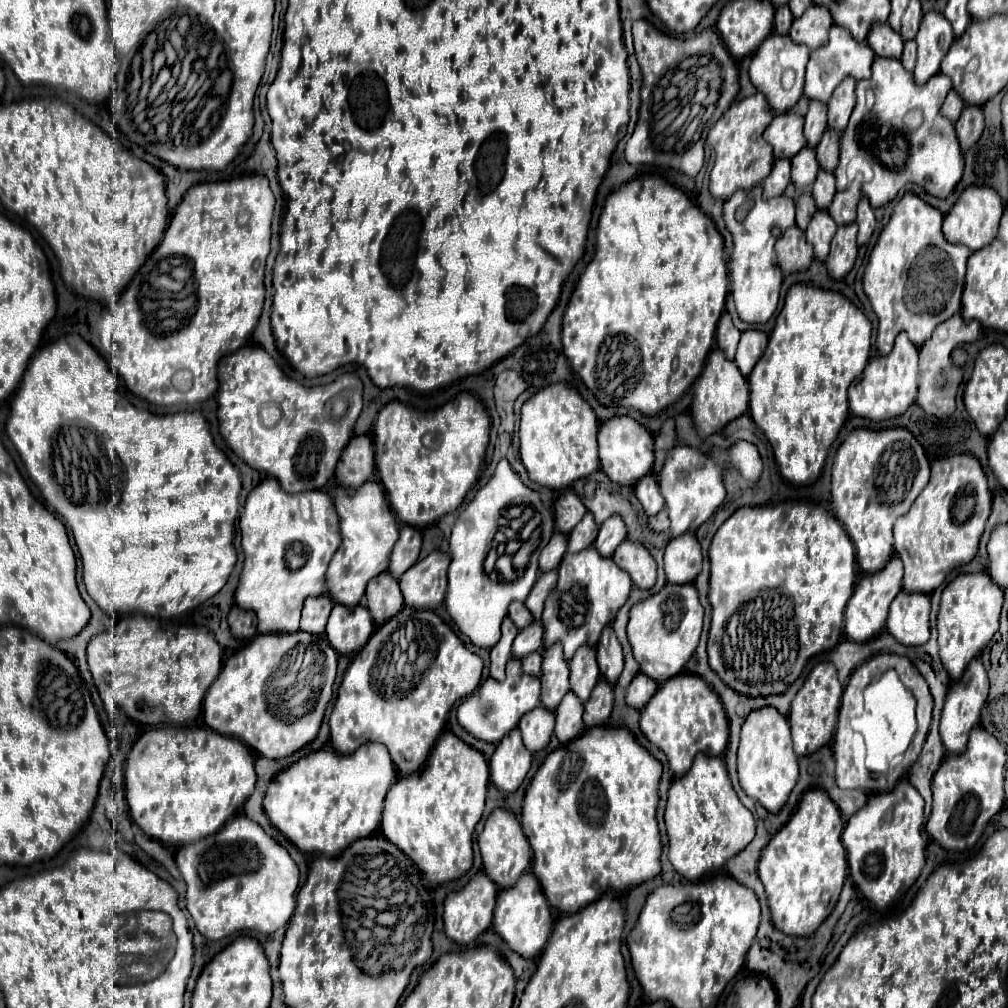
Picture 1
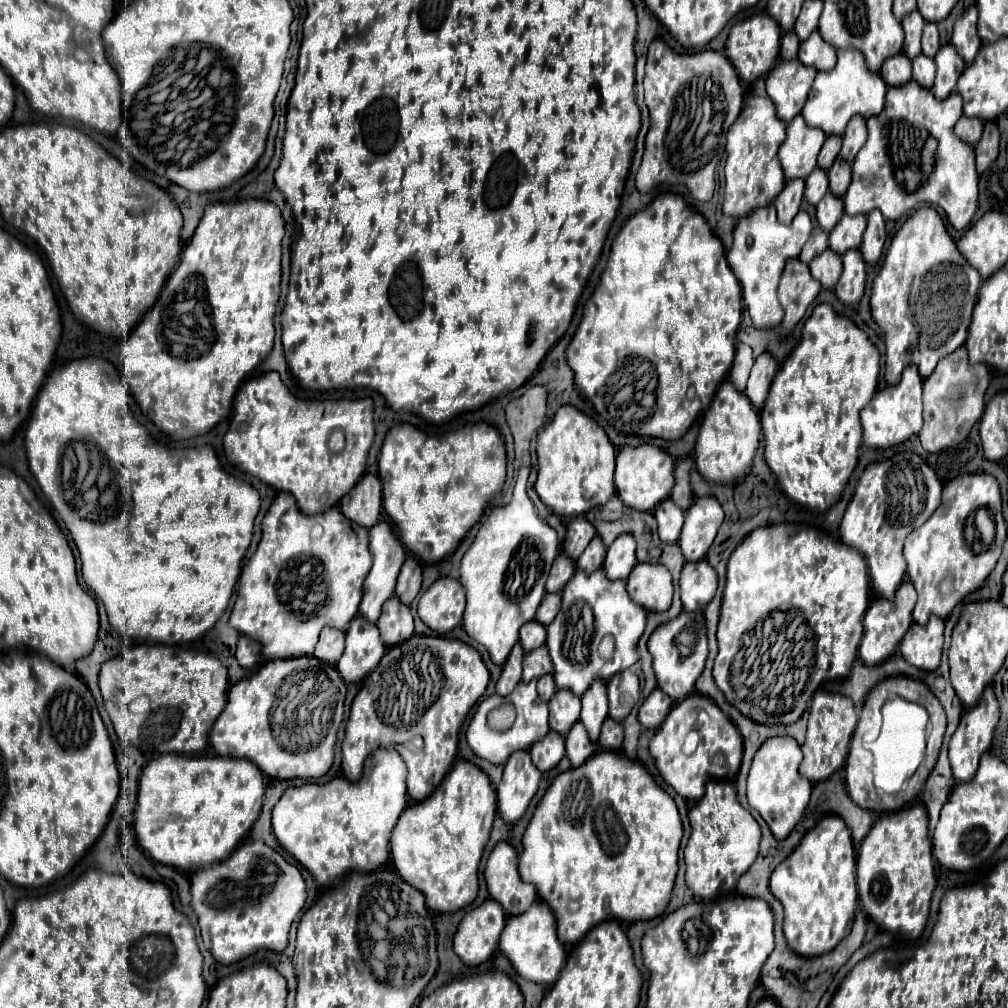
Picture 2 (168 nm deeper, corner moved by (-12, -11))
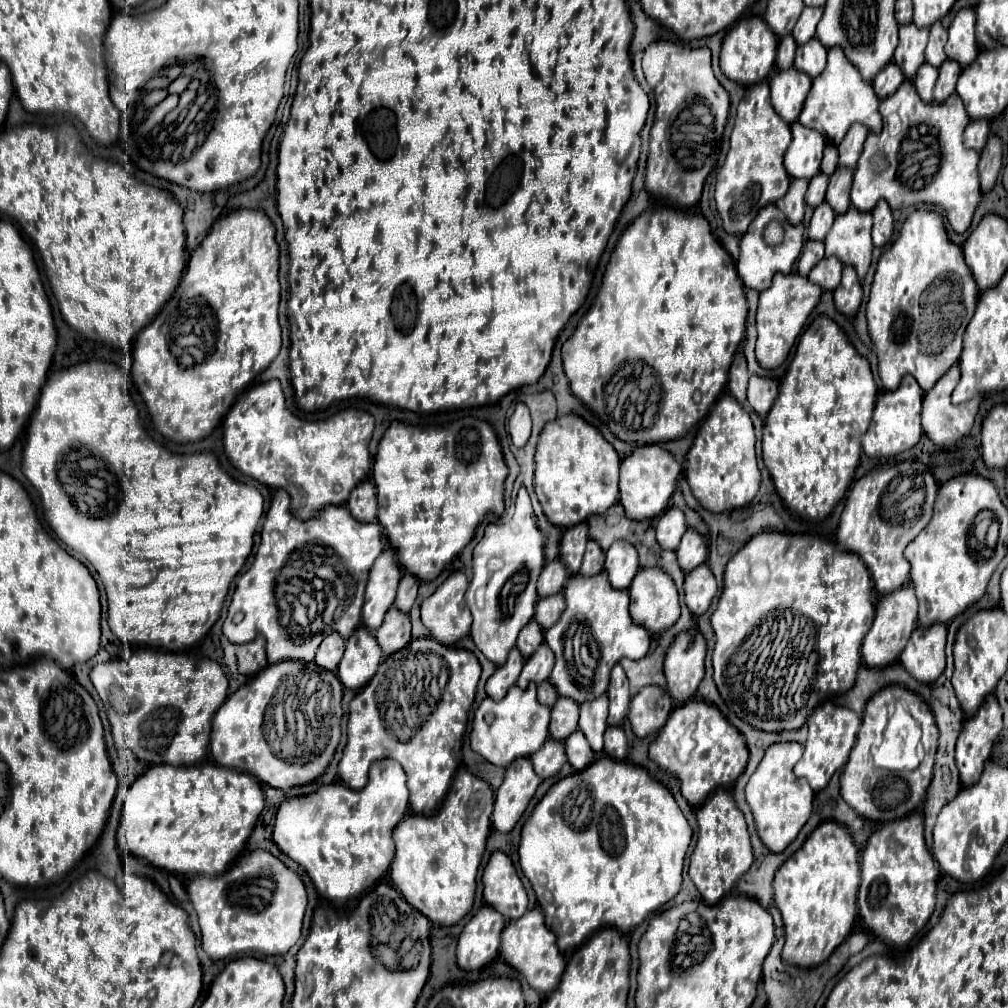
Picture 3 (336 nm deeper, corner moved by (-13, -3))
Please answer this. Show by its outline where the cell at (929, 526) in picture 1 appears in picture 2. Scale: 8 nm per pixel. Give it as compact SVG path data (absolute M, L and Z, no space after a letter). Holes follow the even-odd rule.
M977 473L959 475L949 481L943 487L941 505L935 509L929 521L917 531L909 533L909 537L905 539L903 555L907 561L907 575L919 595L919 601L913 611L915 623L925 625L931 615L947 619L957 603L961 603L969 593L981 589L985 585L985 579L997 565L1005 539L1007 525L1001 515L1001 493L997 481L991 475ZM979 507L989 509L989 513L993 515L993 521L997 523L997 539L983 553L975 555L963 537L963 527L969 513L977 511Z

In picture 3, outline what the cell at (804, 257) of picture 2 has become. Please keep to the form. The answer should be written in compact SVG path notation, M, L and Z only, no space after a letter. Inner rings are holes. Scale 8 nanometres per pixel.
M808 239L802 249L802 255L798 259L798 273L808 275L810 269L814 267L814 263L818 263L822 257L824 257L824 243Z

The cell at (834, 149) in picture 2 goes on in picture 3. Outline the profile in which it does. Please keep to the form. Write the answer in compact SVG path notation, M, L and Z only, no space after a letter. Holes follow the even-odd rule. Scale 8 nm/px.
M828 143L824 151L824 159L822 159L822 173L832 175L836 167L838 167L838 149L834 147L834 143Z

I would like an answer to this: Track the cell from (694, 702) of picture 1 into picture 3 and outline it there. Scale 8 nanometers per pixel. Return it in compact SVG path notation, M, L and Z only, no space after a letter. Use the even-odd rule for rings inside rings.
M698 697L684 701L674 709L670 723L658 731L648 753L654 763L682 781L682 795L694 807L702 805L716 787L732 787L748 761L746 741L738 735L738 729L730 727L718 707Z

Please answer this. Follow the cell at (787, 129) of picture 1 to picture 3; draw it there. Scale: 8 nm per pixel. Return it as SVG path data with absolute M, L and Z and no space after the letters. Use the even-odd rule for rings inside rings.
M792 123L792 143L786 149L786 171L790 177L812 179L820 171L822 151L826 139L818 135L818 131L810 131L810 127L802 127L802 123Z

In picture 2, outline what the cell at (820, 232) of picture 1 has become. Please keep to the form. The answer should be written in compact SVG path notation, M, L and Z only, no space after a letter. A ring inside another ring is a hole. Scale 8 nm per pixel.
M827 249L809 263L809 269L811 275L823 285L823 289L833 289L841 277L841 257Z

